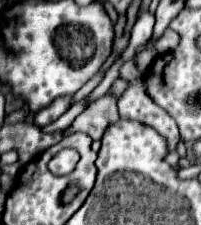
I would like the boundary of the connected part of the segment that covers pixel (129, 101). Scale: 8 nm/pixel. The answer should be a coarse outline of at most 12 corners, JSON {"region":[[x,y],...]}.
{"region":[[142,76],[132,80],[118,114],[154,128],[176,152],[178,126],[168,112],[142,92]]}

